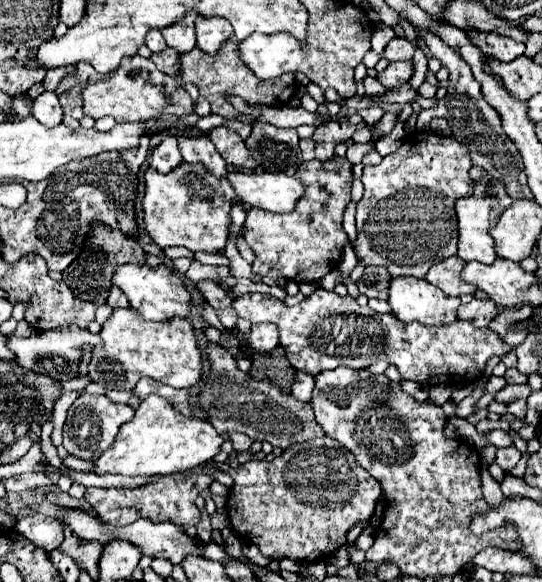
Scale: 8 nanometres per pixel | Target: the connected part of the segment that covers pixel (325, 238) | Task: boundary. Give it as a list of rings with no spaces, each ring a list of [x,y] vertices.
[[[333,155],[329,161],[307,161],[299,165],[295,177],[303,183],[303,199],[295,203],[291,213],[271,213],[257,207],[247,209],[243,225],[243,239],[255,251],[257,261],[253,273],[267,277],[295,279],[297,283],[317,283],[329,271],[339,267],[343,247],[349,243],[347,233],[341,227],[345,205],[351,201],[351,179],[353,165],[345,157]]]

